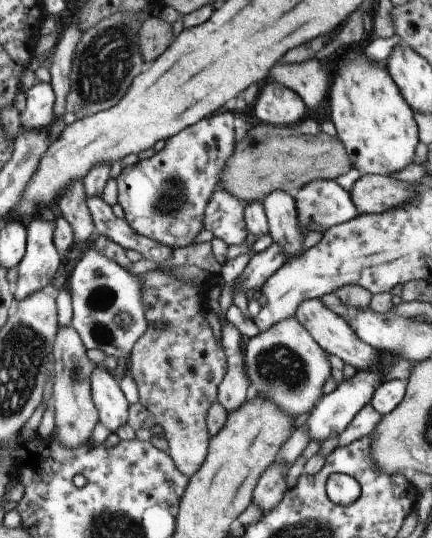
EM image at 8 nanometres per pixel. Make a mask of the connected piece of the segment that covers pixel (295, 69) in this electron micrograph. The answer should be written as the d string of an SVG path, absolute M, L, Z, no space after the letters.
M317 59L302 63L274 63L268 71L273 82L290 89L300 97L309 111L315 110L324 97L328 97L328 89L332 81L333 65Z

